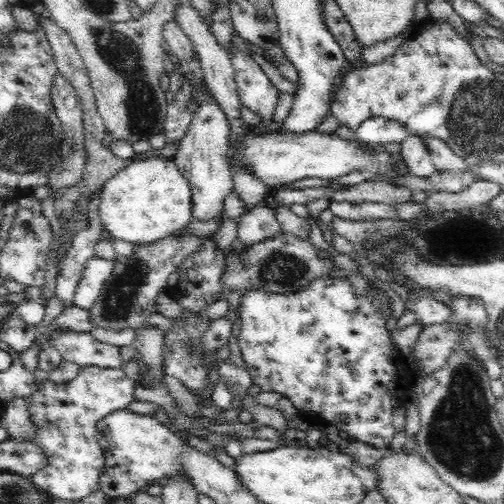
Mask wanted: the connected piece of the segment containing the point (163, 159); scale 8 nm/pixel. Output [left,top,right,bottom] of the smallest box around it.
[100,152,193,244]

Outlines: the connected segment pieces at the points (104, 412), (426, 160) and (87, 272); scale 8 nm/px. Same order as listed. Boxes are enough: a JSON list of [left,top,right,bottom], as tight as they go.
[[25,366,137,501],[401,135,436,177],[72,257,114,310]]

